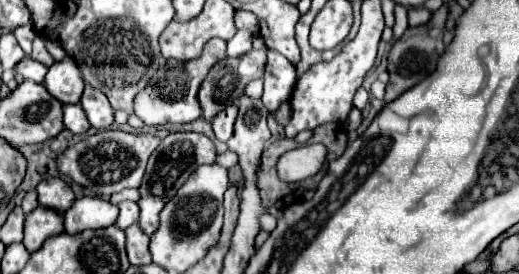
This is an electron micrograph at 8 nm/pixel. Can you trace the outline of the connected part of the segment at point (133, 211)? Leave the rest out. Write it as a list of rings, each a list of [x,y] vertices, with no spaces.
[[[120,202],[118,208],[120,208],[120,216],[118,216],[118,220],[116,220],[116,226],[118,226],[120,230],[126,230],[130,224],[138,222],[140,208],[138,208],[136,202]]]

